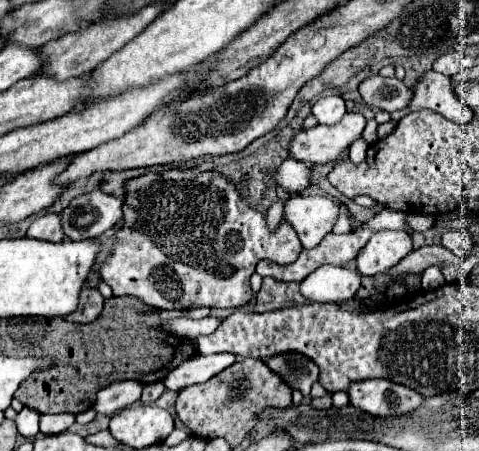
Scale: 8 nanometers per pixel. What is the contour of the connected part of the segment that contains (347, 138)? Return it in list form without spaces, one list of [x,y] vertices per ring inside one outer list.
[[[350,111],[336,125],[318,125],[314,129],[300,131],[290,141],[290,155],[312,165],[338,161],[362,135],[364,125],[364,115]]]

